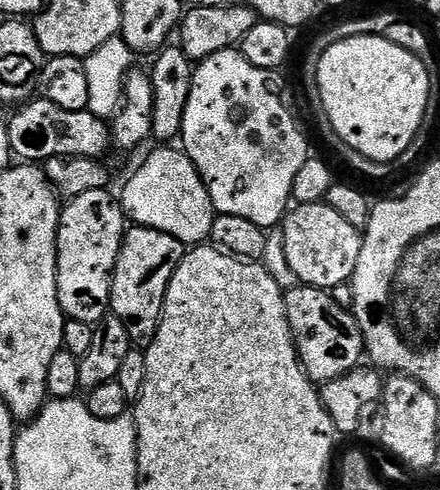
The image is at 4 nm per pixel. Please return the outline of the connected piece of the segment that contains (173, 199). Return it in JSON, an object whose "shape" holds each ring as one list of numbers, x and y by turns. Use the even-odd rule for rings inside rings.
{"shape":[[158,146,130,176,122,188,123,212,137,227,172,234,184,246,202,246,210,240,215,210,212,198,196,170,196,166,178,146]]}

